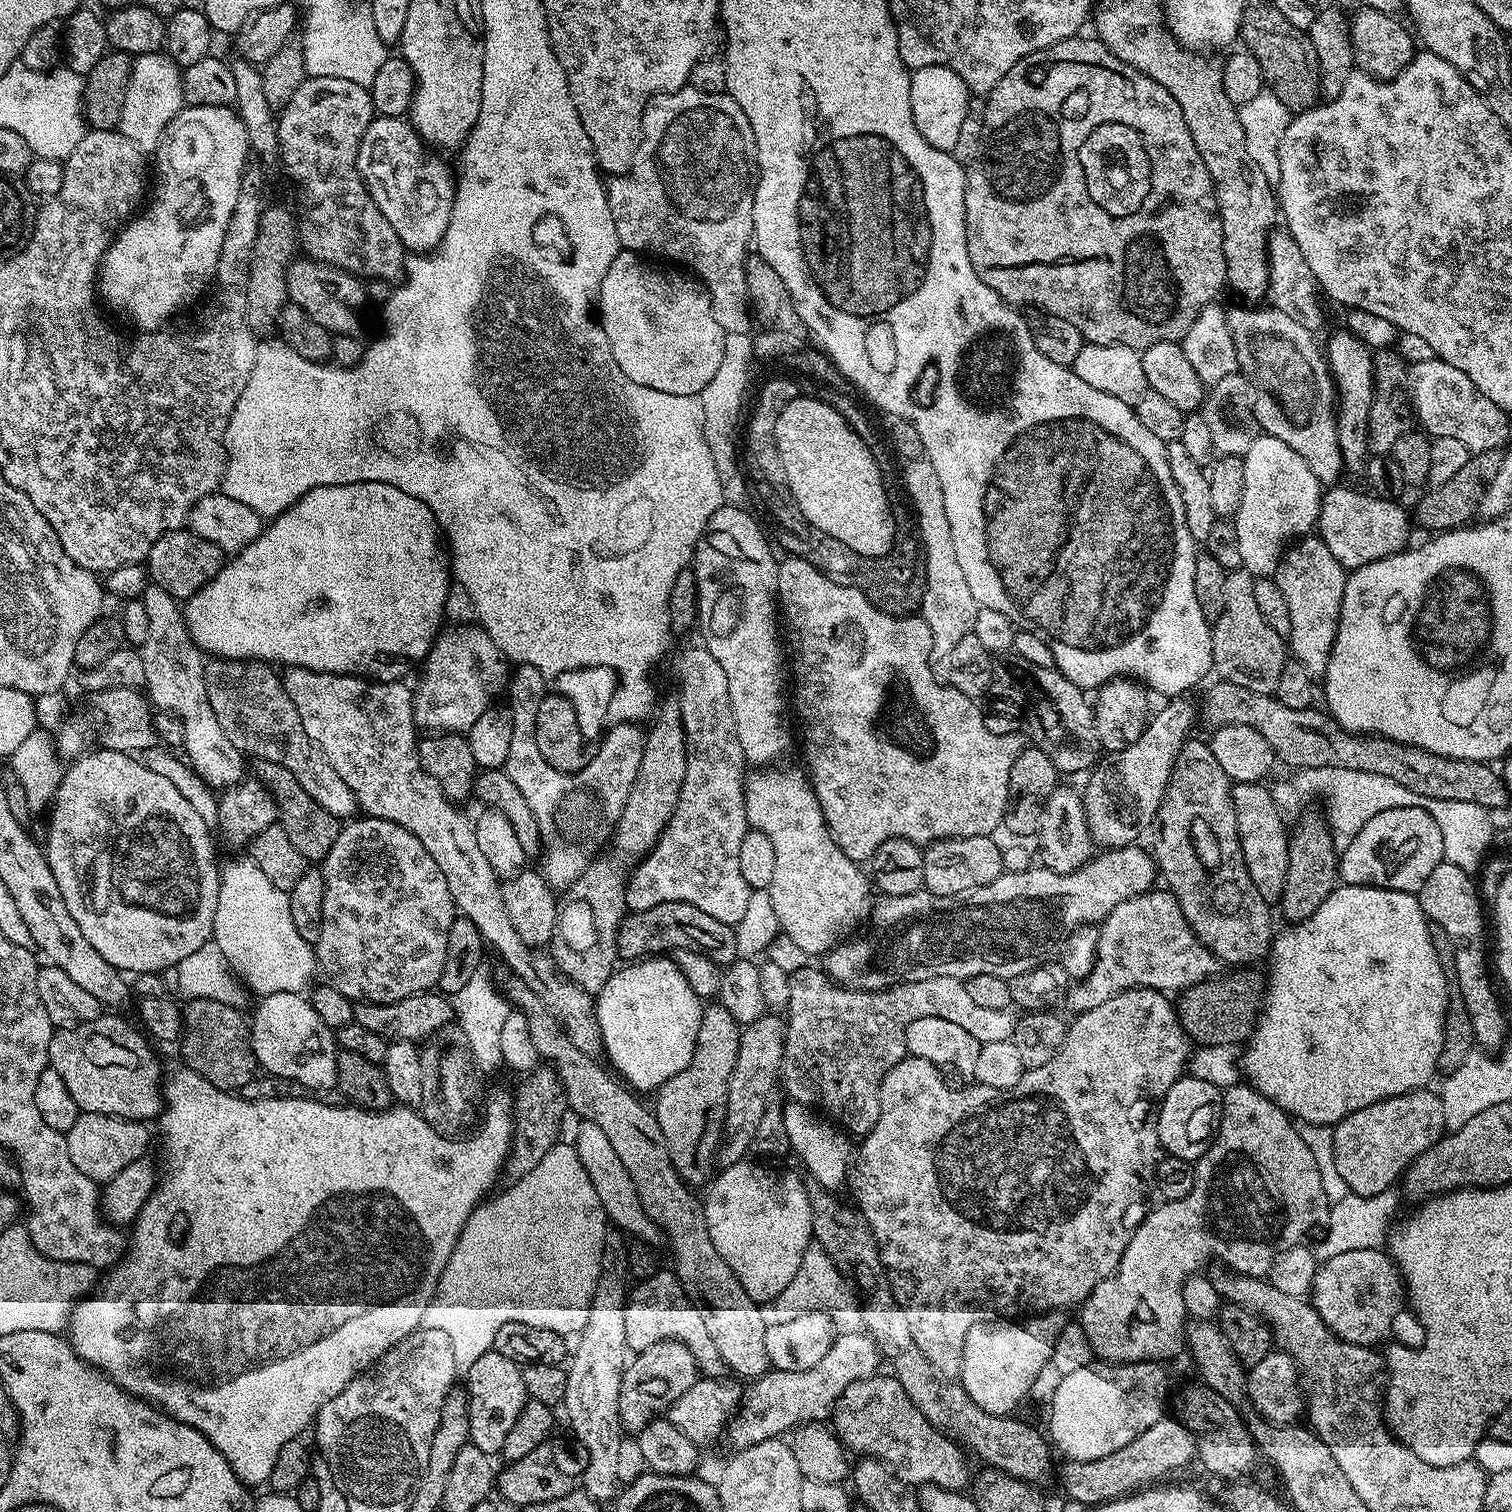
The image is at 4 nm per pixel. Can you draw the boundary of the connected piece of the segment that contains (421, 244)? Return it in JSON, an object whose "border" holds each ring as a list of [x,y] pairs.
{"border":[[[376,116],[358,146],[356,165],[366,190],[412,254],[428,254],[439,248],[456,197],[453,169],[451,172],[431,154],[436,155],[429,151],[411,123],[398,116]]]}

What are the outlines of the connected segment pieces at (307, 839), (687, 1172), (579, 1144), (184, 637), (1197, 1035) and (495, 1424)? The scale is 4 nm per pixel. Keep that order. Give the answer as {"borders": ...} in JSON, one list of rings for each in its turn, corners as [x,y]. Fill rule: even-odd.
{"borders":[[[[256,760],[255,779],[261,780],[271,792],[274,802],[278,806],[279,824],[286,830],[286,835],[290,838],[290,843],[294,845],[294,850],[302,854],[305,862],[322,862],[326,854],[330,854],[330,846],[334,846],[334,839],[341,830],[341,823],[330,810],[322,810],[306,790],[302,790],[298,778],[286,770],[286,766],[278,766],[278,762],[269,760]]],[[[718,1002],[709,1004],[712,1005],[704,1008],[702,1022],[698,1026],[698,1038],[690,1066],[674,1074],[674,1078],[667,1080],[654,1096],[654,1115],[662,1130],[662,1138],[666,1138],[672,1165],[680,1179],[689,1186],[697,1186],[713,1175],[716,1147],[724,1133],[728,1083],[734,1070],[734,1058],[738,1058],[738,1042],[742,1031],[739,1022],[730,1018],[730,1010]]],[[[587,1122],[581,1123],[579,1126],[581,1128],[576,1132],[574,1147],[594,1190],[598,1194],[598,1202],[604,1208],[605,1217],[611,1223],[613,1220],[616,1223],[613,1225],[620,1232],[629,1237],[632,1235],[637,1236],[640,1240],[645,1240],[645,1242],[640,1241],[645,1245],[654,1243],[656,1239],[659,1241],[662,1236],[661,1230],[646,1214],[630,1174],[626,1174],[626,1166],[622,1166],[618,1154],[614,1151],[614,1146],[610,1146],[610,1142],[606,1139],[606,1134],[602,1134],[602,1130],[598,1130],[598,1126]]],[[[149,583],[144,589],[142,597],[146,606],[146,618],[150,621],[150,627],[146,629],[146,642],[139,645],[138,651],[142,658],[142,670],[146,670],[146,682],[143,691],[146,693],[153,709],[174,714],[182,722],[182,734],[184,735],[183,755],[193,772],[212,790],[233,788],[241,780],[245,779],[244,763],[246,757],[238,751],[234,742],[226,738],[214,709],[210,707],[210,694],[206,694],[206,680],[204,678],[205,653],[190,638],[188,627],[184,621],[184,613],[181,605],[166,590],[162,590],[157,584]]],[[[1238,968],[1224,978],[1215,977],[1179,993],[1176,1017],[1193,1045],[1239,1045],[1245,1043],[1255,1028],[1256,1018],[1267,995],[1267,975],[1258,968]]],[[[490,1351],[482,1354],[482,1358],[466,1369],[468,1384],[468,1417],[470,1418],[469,1441],[478,1446],[478,1450],[489,1454],[499,1454],[502,1442],[506,1442],[506,1434],[518,1422],[518,1414],[522,1414],[524,1402],[528,1399],[528,1391],[522,1382],[521,1365],[510,1358],[502,1358],[502,1354]]]]}

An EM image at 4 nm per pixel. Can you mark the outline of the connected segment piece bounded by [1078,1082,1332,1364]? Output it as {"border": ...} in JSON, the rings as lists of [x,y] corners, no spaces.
{"border":[[[1241,1082],[1223,1089],[1223,1094],[1224,1105],[1220,1115],[1220,1125],[1210,1150],[1206,1150],[1206,1154],[1202,1154],[1199,1160],[1195,1161],[1196,1173],[1194,1174],[1194,1186],[1190,1190],[1190,1194],[1186,1194],[1186,1198],[1157,1203],[1157,1208],[1155,1205],[1149,1211],[1142,1223],[1134,1230],[1118,1266],[1105,1280],[1098,1282],[1098,1286],[1094,1286],[1094,1290],[1084,1299],[1083,1305],[1079,1309],[1079,1312],[1081,1312],[1078,1316],[1078,1322],[1086,1330],[1086,1338],[1090,1338],[1093,1357],[1099,1358],[1101,1361],[1110,1364],[1168,1362],[1171,1356],[1178,1355],[1180,1351],[1183,1353],[1186,1348],[1186,1311],[1183,1304],[1183,1284],[1187,1282],[1189,1276],[1195,1276],[1201,1271],[1202,1268],[1200,1267],[1207,1262],[1208,1256],[1221,1256],[1228,1263],[1225,1265],[1241,1276],[1264,1278],[1272,1269],[1272,1262],[1277,1256],[1280,1256],[1283,1252],[1289,1252],[1291,1248],[1299,1248],[1315,1241],[1324,1235],[1328,1227],[1332,1204],[1327,1200],[1325,1187],[1322,1186],[1321,1175],[1318,1172],[1318,1165],[1314,1160],[1314,1154],[1310,1152],[1310,1147],[1306,1146],[1306,1143],[1302,1142],[1302,1138],[1299,1137],[1293,1117],[1283,1112],[1274,1102],[1270,1102],[1270,1098],[1263,1096],[1247,1082]]]}

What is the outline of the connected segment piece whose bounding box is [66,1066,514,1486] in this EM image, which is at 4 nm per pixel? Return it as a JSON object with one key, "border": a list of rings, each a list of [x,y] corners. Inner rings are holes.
{"border":[[[179,1067],[174,1069],[169,1076],[167,1073],[162,1080],[162,1111],[158,1117],[160,1140],[164,1143],[162,1175],[159,1177],[156,1189],[152,1191],[150,1198],[136,1215],[130,1228],[132,1236],[130,1232],[126,1240],[126,1251],[115,1267],[107,1273],[109,1276],[108,1281],[104,1284],[104,1289],[102,1289],[102,1284],[99,1291],[81,1300],[72,1309],[72,1316],[68,1319],[66,1339],[87,1364],[91,1364],[93,1368],[99,1368],[101,1372],[107,1374],[123,1392],[137,1396],[140,1400],[151,1402],[158,1406],[161,1412],[167,1416],[173,1416],[186,1426],[194,1426],[194,1430],[201,1432],[220,1451],[222,1458],[226,1458],[226,1462],[230,1462],[230,1470],[234,1470],[234,1474],[238,1474],[242,1483],[249,1486],[255,1486],[255,1484],[264,1486],[267,1485],[270,1478],[270,1470],[274,1470],[278,1450],[282,1450],[282,1446],[286,1446],[286,1442],[303,1437],[305,1435],[303,1432],[307,1428],[309,1431],[310,1425],[322,1410],[322,1406],[326,1406],[326,1402],[330,1402],[338,1394],[342,1394],[342,1390],[346,1390],[346,1386],[354,1377],[360,1375],[365,1368],[371,1368],[378,1358],[382,1358],[382,1354],[386,1354],[386,1350],[390,1350],[395,1344],[402,1342],[402,1338],[406,1338],[423,1325],[426,1306],[430,1306],[430,1302],[434,1298],[436,1287],[442,1278],[442,1270],[446,1270],[446,1262],[450,1262],[450,1254],[454,1254],[454,1246],[462,1234],[462,1226],[466,1226],[466,1218],[475,1210],[476,1205],[489,1195],[487,1192],[491,1190],[496,1175],[498,1177],[501,1175],[504,1161],[508,1159],[508,1149],[512,1146],[514,1131],[514,1108],[504,1108],[504,1100],[496,1100],[496,1104],[492,1104],[492,1108],[488,1108],[488,1128],[484,1128],[484,1136],[480,1136],[480,1140],[472,1140],[472,1144],[444,1144],[444,1140],[436,1140],[436,1136],[432,1136],[432,1132],[428,1132],[428,1128],[424,1128],[424,1124],[420,1124],[421,1113],[412,1106],[393,1106],[378,1112],[370,1112],[367,1108],[355,1106],[335,1108],[332,1104],[323,1104],[320,1101],[323,1099],[320,1098],[308,1100],[309,1098],[276,1096],[275,1098],[248,1101],[239,1094],[224,1092],[218,1086],[206,1082],[206,1078],[202,1078],[202,1074],[198,1074],[190,1067]]]}

